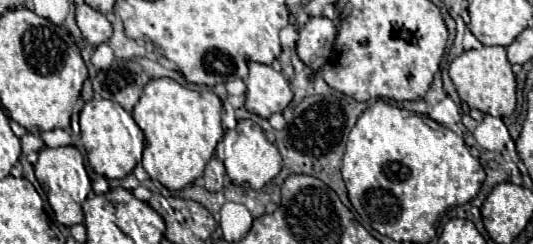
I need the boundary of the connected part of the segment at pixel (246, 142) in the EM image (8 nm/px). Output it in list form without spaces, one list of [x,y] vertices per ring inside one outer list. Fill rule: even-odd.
[[[239,120],[235,130],[227,130],[223,136],[223,164],[231,182],[247,188],[263,188],[281,170],[281,156],[275,144],[271,144],[261,126],[253,120]]]

